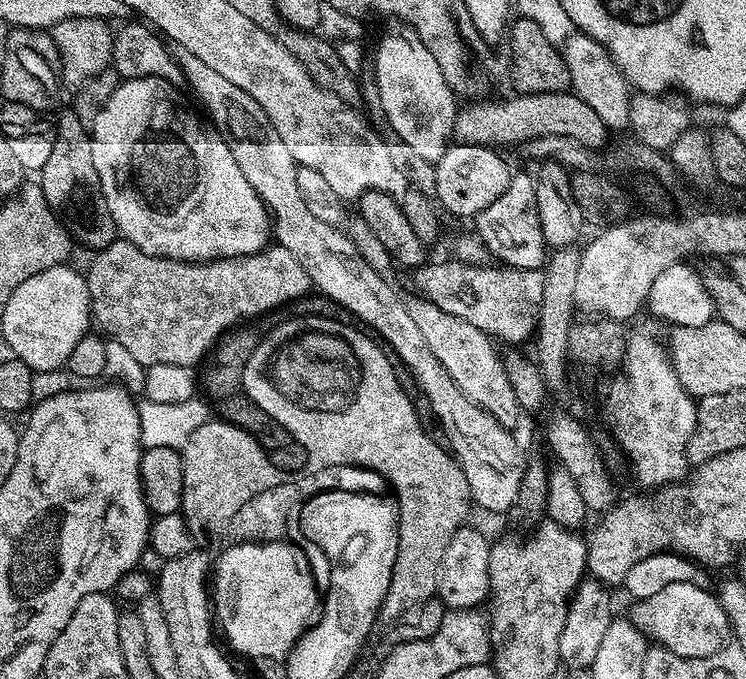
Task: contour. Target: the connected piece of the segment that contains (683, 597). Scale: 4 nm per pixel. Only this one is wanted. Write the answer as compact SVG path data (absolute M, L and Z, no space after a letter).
M674 582L674 586L662 586L662 590L658 590L658 594L654 594L651 598L635 601L631 605L633 608L632 613L630 613L632 627L637 628L639 632L643 632L649 641L655 642L676 655L680 655L682 659L691 662L710 659L723 646L724 635L726 637L729 635L730 625L719 599L713 593L711 596L706 589L699 588L698 584L696 582L691 584Z

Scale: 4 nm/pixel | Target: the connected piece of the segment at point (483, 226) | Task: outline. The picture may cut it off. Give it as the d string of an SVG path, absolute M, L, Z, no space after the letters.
M517 171L511 182L506 186L506 190L502 190L502 195L495 202L490 202L490 206L486 206L486 210L482 210L474 218L475 235L480 237L480 241L484 243L484 247L488 249L493 257L497 256L501 265L510 268L523 268L525 270L540 270L546 264L546 245L542 228L538 222L538 206L534 198L534 190L536 189L536 181L531 175L528 176L524 172Z

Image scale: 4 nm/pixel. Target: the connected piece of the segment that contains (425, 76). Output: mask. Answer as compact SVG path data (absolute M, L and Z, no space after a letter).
M392 32L381 38L376 48L376 92L380 95L380 108L392 127L389 129L420 157L435 162L442 158L453 139L458 96L446 82L428 47L408 36Z

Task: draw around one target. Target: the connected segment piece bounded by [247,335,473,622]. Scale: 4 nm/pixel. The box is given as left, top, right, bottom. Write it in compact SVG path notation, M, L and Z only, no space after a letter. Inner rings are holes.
M369 335L364 339L364 360L358 360L360 366L356 366L356 370L346 372L352 382L342 382L342 392L326 392L324 406L282 402L278 400L280 394L274 396L264 390L254 390L247 399L258 411L265 412L272 424L284 425L284 429L300 441L313 465L332 468L335 464L357 464L377 472L396 491L394 502L406 526L406 546L402 546L402 554L395 558L382 607L383 618L396 622L405 615L402 606L406 600L414 600L418 598L416 594L422 596L424 592L427 600L436 596L442 554L446 546L450 546L450 538L465 527L468 508L473 502L466 474L462 474L455 455L420 425L420 416L411 398L404 393L391 363L389 353ZM422 558L428 564L426 584L422 578L418 578L418 582L414 578L416 568L420 568L416 564L420 564Z

